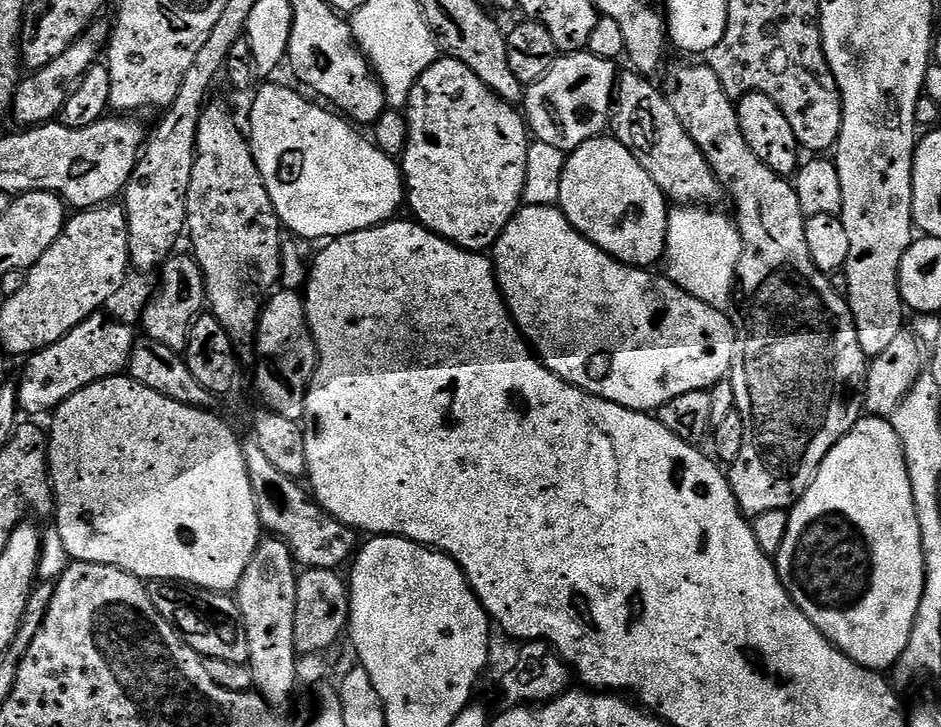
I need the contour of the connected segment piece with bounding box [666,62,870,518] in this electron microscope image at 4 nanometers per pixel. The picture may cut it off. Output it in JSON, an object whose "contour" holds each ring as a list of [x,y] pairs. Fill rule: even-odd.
{"contour":[[[700,62],[700,64],[676,64],[668,72],[666,95],[670,106],[674,110],[674,114],[678,114],[678,122],[682,122],[686,134],[690,134],[690,138],[694,138],[694,142],[698,146],[698,150],[702,150],[706,162],[710,162],[710,170],[718,178],[720,187],[726,193],[727,199],[728,196],[732,199],[732,204],[736,207],[734,223],[740,230],[742,246],[744,247],[742,258],[738,262],[738,270],[736,271],[740,309],[737,310],[736,316],[734,312],[736,353],[732,359],[732,371],[730,373],[730,379],[734,386],[735,411],[740,413],[740,417],[744,423],[744,441],[742,442],[742,454],[738,454],[738,458],[727,469],[726,475],[740,511],[745,516],[755,518],[764,514],[770,514],[771,511],[783,512],[790,510],[804,497],[806,490],[814,482],[814,478],[818,474],[818,470],[822,466],[826,454],[830,454],[830,450],[835,444],[861,420],[861,409],[859,412],[856,408],[848,408],[847,402],[844,401],[844,387],[852,380],[854,391],[860,393],[865,391],[870,360],[869,357],[864,355],[862,346],[858,346],[856,324],[852,320],[852,310],[848,306],[847,299],[832,289],[831,279],[825,273],[820,272],[818,266],[814,266],[814,260],[810,258],[810,248],[806,246],[806,217],[802,210],[802,202],[798,202],[798,194],[796,193],[793,181],[774,174],[774,170],[770,170],[770,166],[766,166],[758,158],[758,154],[754,154],[754,150],[750,150],[750,146],[746,146],[746,138],[742,138],[742,126],[738,126],[736,104],[733,97],[728,96],[726,90],[722,90],[722,82],[718,82],[718,74],[714,74],[714,70],[707,62]]]}

